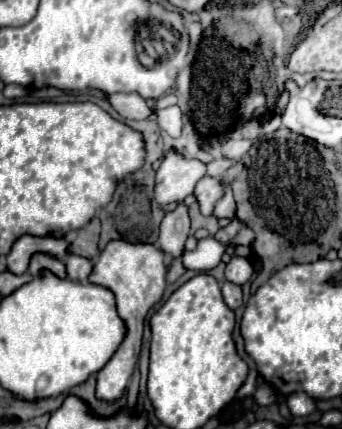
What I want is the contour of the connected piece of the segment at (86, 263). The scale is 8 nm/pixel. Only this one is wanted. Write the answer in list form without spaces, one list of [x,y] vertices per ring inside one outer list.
[[[68,254],[64,258],[66,270],[68,270],[68,278],[76,278],[76,282],[86,282],[90,272],[92,272],[92,262],[84,256],[76,256],[76,254]]]

